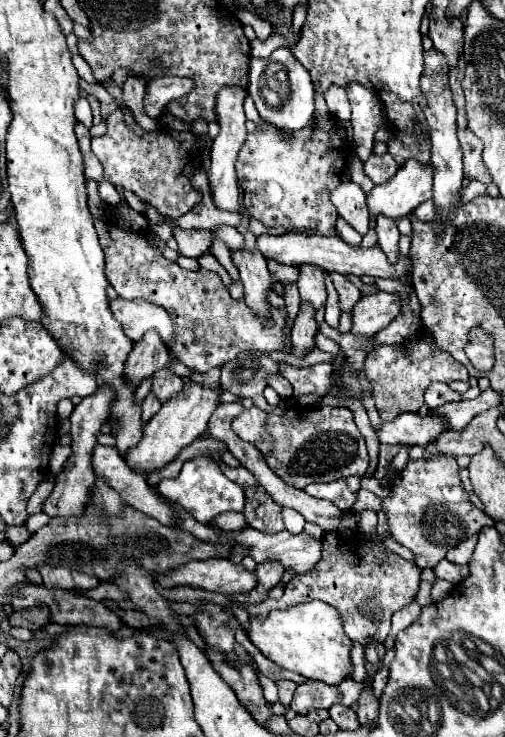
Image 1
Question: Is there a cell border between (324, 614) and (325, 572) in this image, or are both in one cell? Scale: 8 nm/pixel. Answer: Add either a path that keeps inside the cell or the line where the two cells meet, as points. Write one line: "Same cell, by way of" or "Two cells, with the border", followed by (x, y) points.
Two cells, with the border (285, 609), (292, 605), (309, 603), (315, 600), (328, 603), (328, 605), (331, 605), (338, 611), (341, 622), (343, 622), (345, 634), (353, 642)

